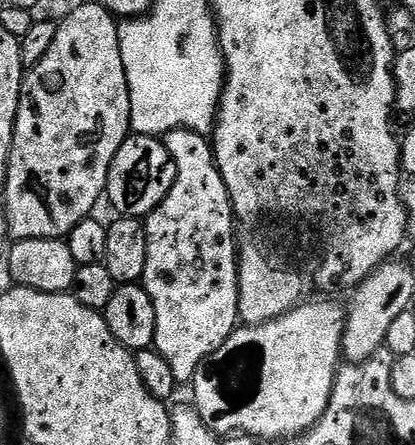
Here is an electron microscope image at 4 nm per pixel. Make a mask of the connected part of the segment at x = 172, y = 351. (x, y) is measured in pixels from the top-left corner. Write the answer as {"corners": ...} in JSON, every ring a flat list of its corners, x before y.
{"corners":[[171,131,165,137,177,169,173,189,156,211,146,216,147,256,141,285,153,300,155,314,154,350,169,363,176,384,187,385,195,371,214,351,221,349,239,323,239,260,235,243,236,220,231,210,225,181,215,165,212,144,196,131]]}

